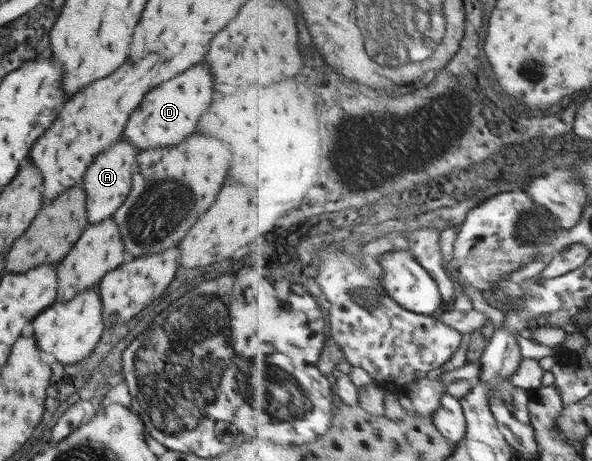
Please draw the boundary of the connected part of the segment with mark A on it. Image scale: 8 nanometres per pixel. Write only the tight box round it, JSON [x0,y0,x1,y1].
[83,140,138,224]

